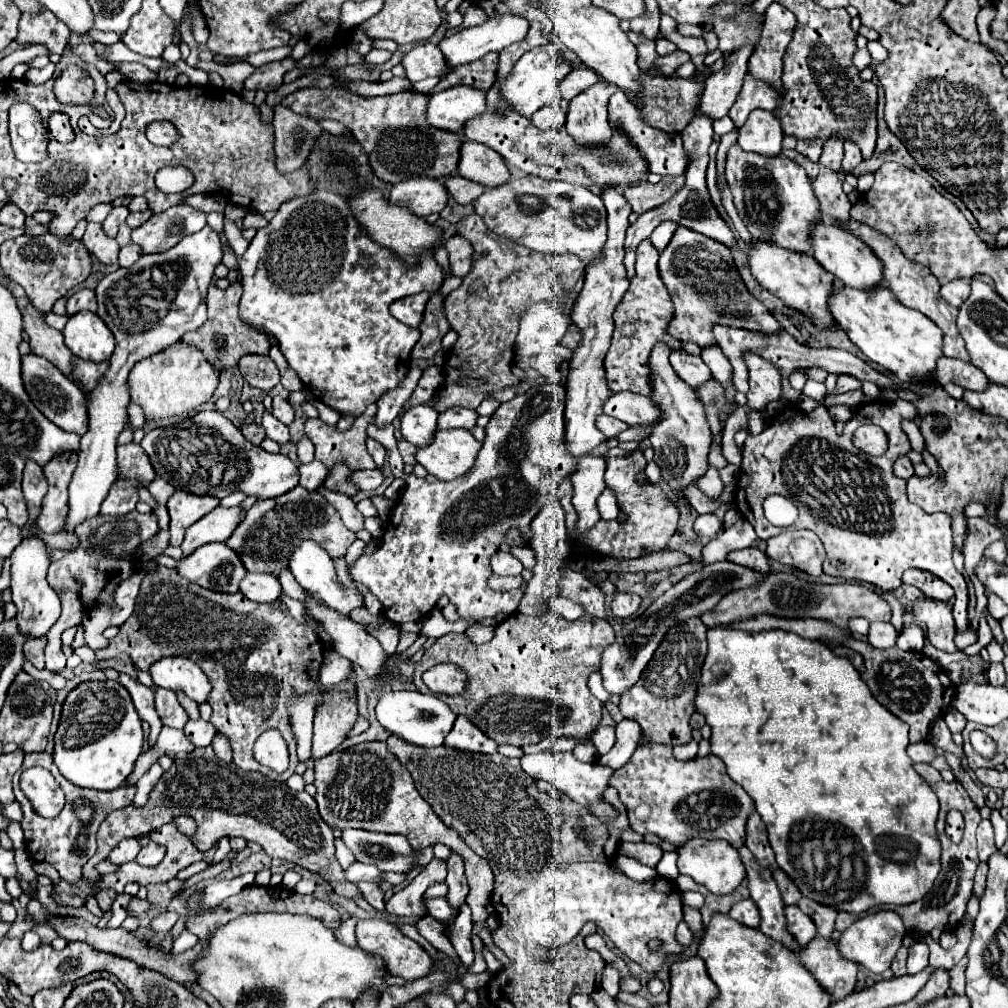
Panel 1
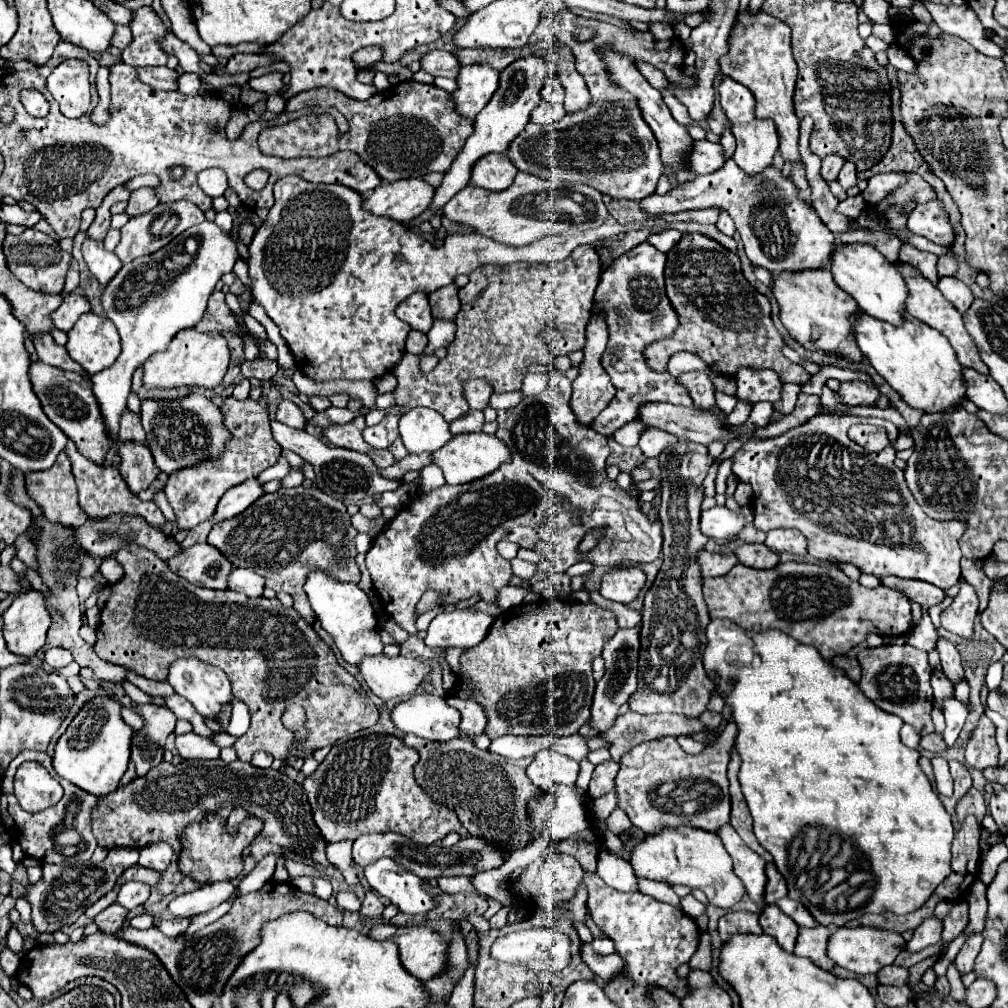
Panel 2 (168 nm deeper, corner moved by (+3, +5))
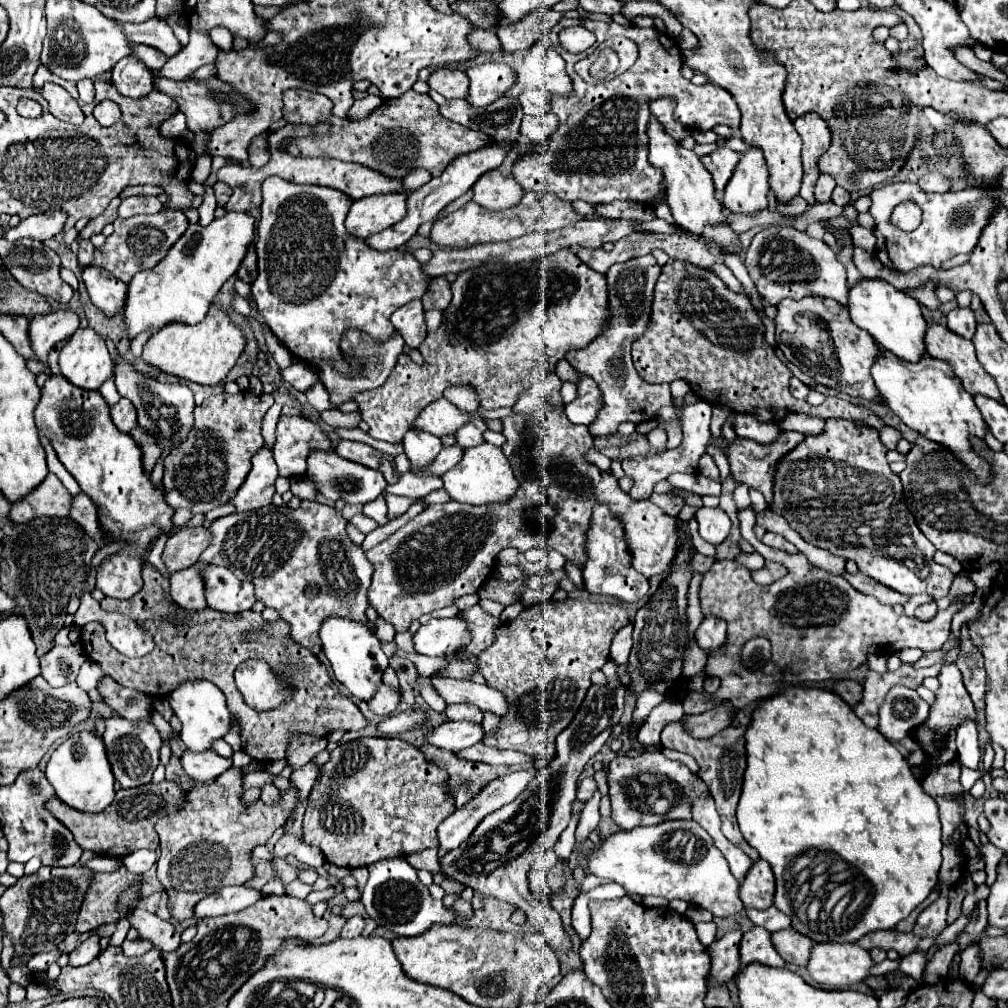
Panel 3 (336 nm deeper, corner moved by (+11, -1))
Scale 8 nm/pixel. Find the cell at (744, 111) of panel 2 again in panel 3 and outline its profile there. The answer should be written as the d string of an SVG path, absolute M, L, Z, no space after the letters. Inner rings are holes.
M562 18L546 38L552 46L558 42L558 32L568 26L582 24L590 32L596 34L596 44L582 52L570 54L564 50L562 58L566 60L568 76L574 82L574 92L568 98L552 96L554 102L562 102L560 126L546 140L544 150L530 150L524 158L516 158L512 164L512 178L524 188L534 192L552 192L564 200L586 200L588 204L608 204L614 200L628 202L644 202L650 204L662 190L662 178L658 170L652 170L648 162L648 136L646 124L650 118L648 102L654 98L671 98L675 102L674 118L690 129L712 130L718 124L726 124L734 130L740 128L740 110L734 96L716 86L704 84L694 86L680 74L682 66L682 50L676 38L668 38L668 34L656 28L626 28L616 22L580 22L574 18ZM610 36L626 36L632 38L638 48L638 60L614 80L588 84L574 72L574 64L588 54L594 52ZM690 110L690 120L686 116ZM694 125L694 126L693 126Z

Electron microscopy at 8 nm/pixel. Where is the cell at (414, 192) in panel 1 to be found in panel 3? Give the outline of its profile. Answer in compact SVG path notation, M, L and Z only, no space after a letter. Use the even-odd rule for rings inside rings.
M390 192L366 196L352 202L350 212L346 216L348 232L360 238L368 238L376 232L394 226L408 214L406 198L408 196L404 192Z

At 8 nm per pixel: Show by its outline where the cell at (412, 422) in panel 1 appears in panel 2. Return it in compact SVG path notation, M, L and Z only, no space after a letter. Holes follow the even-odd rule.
M412 408L400 418L400 438L408 452L434 452L450 438L448 422L430 408Z

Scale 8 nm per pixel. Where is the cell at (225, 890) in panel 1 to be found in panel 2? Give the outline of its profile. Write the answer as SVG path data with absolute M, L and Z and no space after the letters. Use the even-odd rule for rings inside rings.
M182 918L182 920L162 920L162 922L158 924L158 930L160 930L164 936L176 938L176 936L180 936L180 934L186 932L188 922L190 922L190 918Z

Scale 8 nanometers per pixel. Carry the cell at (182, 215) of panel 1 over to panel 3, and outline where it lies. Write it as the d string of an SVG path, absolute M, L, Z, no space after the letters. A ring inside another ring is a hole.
M160 210L158 214L132 216L128 220L118 218L114 220L114 232L112 236L108 236L104 248L96 250L94 264L128 284L132 280L132 274L152 268L156 262L160 262L160 258L164 258L164 254L184 234L186 228L188 228L188 218L178 210Z

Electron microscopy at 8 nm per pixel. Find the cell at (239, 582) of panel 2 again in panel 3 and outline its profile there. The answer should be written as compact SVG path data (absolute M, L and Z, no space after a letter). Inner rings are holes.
M208 566L204 572L206 580L206 600L208 606L220 612L242 612L250 610L256 602L254 586L250 582L238 580L224 566Z

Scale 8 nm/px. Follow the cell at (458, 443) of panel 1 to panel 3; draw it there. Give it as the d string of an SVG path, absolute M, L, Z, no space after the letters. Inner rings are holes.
M488 442L464 450L462 460L456 466L452 466L452 470L442 474L442 482L444 482L444 490L450 494L452 500L466 502L466 504L504 502L504 500L512 498L512 494L516 492L516 486L518 486L518 482L512 474L512 468L510 468L506 456L502 454L502 448L488 444Z

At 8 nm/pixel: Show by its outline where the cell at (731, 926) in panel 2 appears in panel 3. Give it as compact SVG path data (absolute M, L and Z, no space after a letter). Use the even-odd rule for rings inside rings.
M732 930L708 946L712 956L712 980L714 984L724 984L740 968L740 940L742 932Z

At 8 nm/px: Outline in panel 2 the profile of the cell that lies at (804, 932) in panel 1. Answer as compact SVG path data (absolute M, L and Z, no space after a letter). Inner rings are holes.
M776 904L766 906L760 912L758 922L760 922L764 934L776 938L776 942L780 944L782 950L786 950L786 952L794 950L794 942L796 942L796 936L798 936L798 926L786 914L782 914Z

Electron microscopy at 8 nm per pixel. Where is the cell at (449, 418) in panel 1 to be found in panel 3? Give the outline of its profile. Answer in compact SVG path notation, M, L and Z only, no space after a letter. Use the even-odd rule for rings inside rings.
M472 418L472 422L464 424L454 436L456 436L456 446L460 448L470 448L470 446L476 446L480 442L484 442L482 438L482 432L486 430L484 426L484 420L482 418Z

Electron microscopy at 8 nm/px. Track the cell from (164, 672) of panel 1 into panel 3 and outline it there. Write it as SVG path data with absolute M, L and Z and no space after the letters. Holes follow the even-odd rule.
M186 680L186 682L180 682L180 686L168 694L168 702L182 722L180 738L186 744L186 748L196 752L210 750L212 740L222 738L228 732L230 714L226 708L226 698L220 692L222 690L208 680Z

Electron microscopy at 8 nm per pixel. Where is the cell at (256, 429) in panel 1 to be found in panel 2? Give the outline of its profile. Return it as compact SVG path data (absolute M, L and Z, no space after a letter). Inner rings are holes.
M228 396L222 402L220 412L224 416L224 426L232 434L230 440L226 440L226 446L220 452L220 456L216 460L208 458L200 464L194 464L192 468L182 468L180 472L172 472L172 476L166 482L164 492L176 512L176 522L178 522L180 530L190 530L196 524L210 520L214 516L220 496L224 496L226 490L230 490L232 486L242 484L244 480L254 478L260 472L264 472L266 468L274 466L282 452L280 444L276 444L276 440L272 438L266 398L236 400L234 396Z

